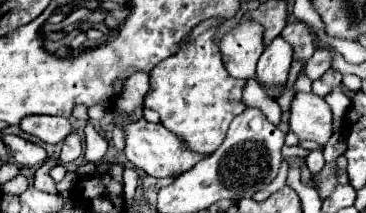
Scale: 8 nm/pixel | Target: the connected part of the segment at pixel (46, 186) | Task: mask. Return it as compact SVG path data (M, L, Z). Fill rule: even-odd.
M46 160L46 164L40 166L40 168L36 170L34 186L36 186L38 190L48 192L48 194L56 194L56 182L54 182L54 180L50 178L50 174L48 174L48 170L50 170L52 166L56 166L56 164L58 164L56 160Z

